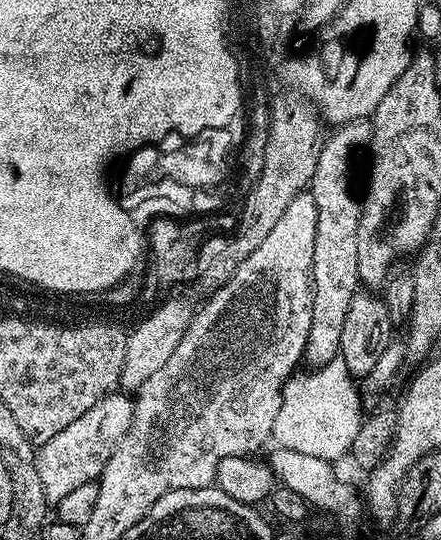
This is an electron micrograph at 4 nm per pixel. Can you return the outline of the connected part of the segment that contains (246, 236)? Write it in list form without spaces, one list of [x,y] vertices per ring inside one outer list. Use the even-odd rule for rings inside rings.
[[[277,99],[271,106],[275,119],[270,123],[266,162],[263,163],[261,174],[250,184],[253,186],[241,205],[241,222],[237,225],[237,233],[230,237],[206,236],[196,250],[195,269],[197,273],[201,272],[197,285],[201,289],[222,289],[231,279],[231,275],[235,275],[239,263],[243,263],[243,259],[247,259],[247,255],[251,255],[251,251],[255,251],[255,247],[259,247],[259,243],[267,239],[271,227],[279,223],[283,211],[287,211],[291,204],[291,199],[310,188],[323,144],[323,121],[310,102],[304,99],[283,100]]]

